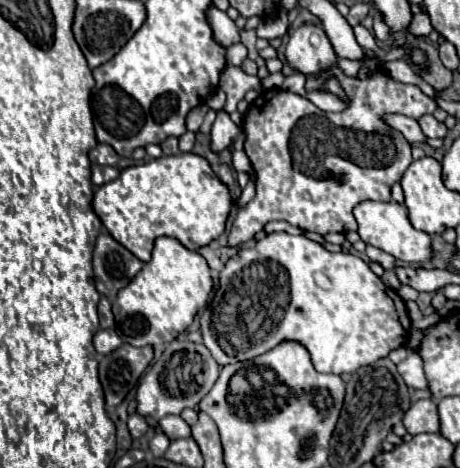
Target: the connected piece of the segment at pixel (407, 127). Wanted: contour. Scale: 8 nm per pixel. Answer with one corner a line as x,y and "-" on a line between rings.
385,114
383,122
387,122
387,126
391,126
391,128
399,130
409,144
425,140
423,132
419,130
419,122
409,118
409,116
403,116
403,114

